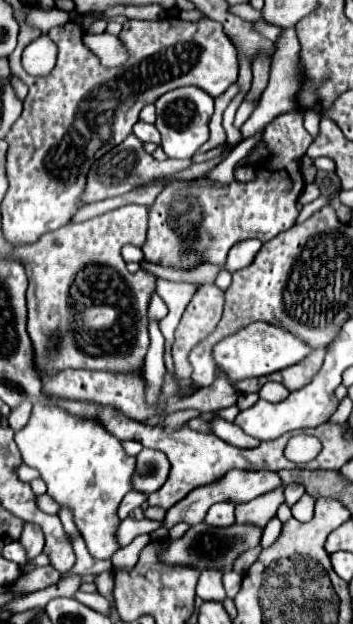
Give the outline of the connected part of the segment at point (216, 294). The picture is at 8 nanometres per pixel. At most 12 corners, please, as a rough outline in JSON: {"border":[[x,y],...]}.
{"border":[[203,284],[175,332],[173,366],[189,378],[189,352],[221,320],[225,292]]}

